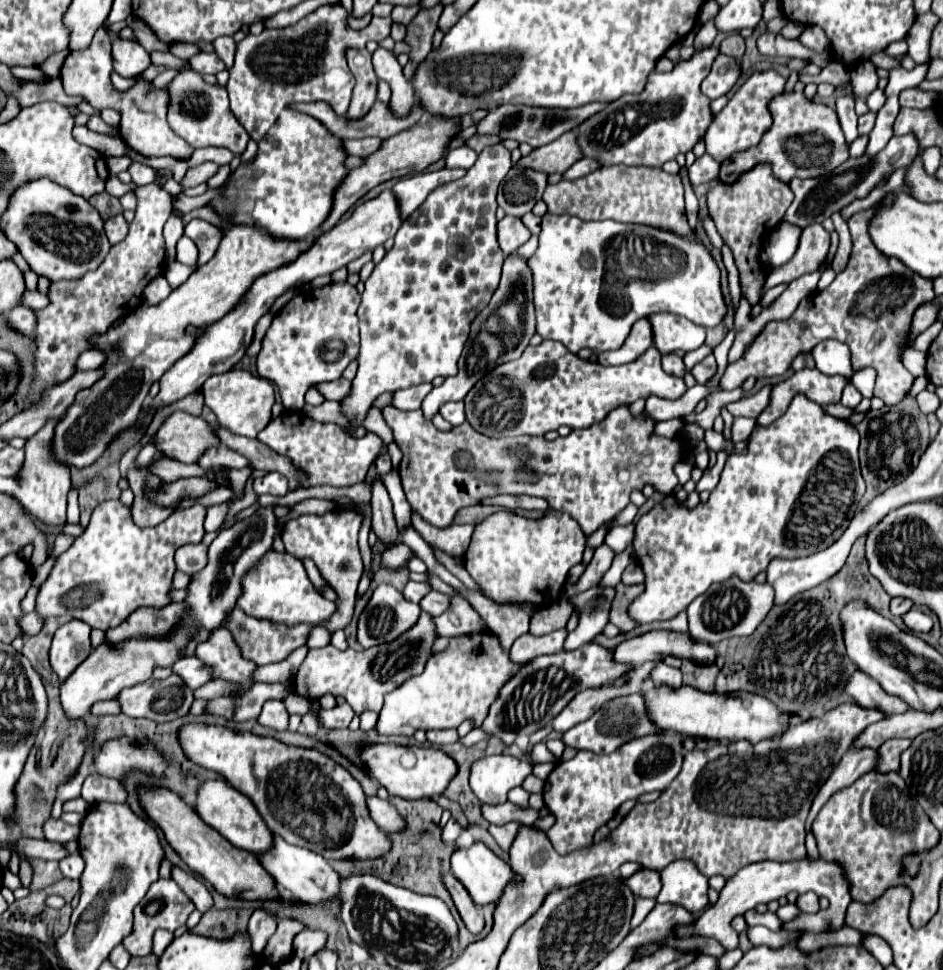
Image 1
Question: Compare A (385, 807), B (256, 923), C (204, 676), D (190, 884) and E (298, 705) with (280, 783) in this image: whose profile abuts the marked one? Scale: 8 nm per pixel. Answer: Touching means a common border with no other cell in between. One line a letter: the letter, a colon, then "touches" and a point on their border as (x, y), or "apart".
A: touches (371, 817)
B: apart
C: apart
D: apart
E: apart

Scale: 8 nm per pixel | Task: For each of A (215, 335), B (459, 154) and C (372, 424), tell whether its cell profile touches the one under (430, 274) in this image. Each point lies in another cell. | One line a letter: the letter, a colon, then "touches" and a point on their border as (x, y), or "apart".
A: touches (398, 229)
B: touches (474, 163)
C: touches (365, 416)

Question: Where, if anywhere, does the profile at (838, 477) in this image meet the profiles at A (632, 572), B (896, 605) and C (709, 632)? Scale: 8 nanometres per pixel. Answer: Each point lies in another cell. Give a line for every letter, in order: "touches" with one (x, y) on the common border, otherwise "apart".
A: touches (641, 569)
B: apart
C: touches (717, 582)

